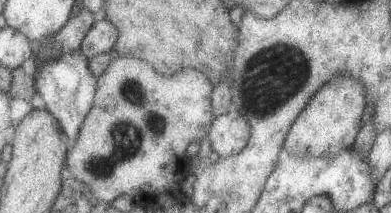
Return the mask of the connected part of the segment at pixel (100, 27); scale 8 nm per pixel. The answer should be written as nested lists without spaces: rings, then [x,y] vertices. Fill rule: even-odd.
[[[97,20],[80,47],[89,59],[115,49],[119,39],[118,27],[109,20]]]

